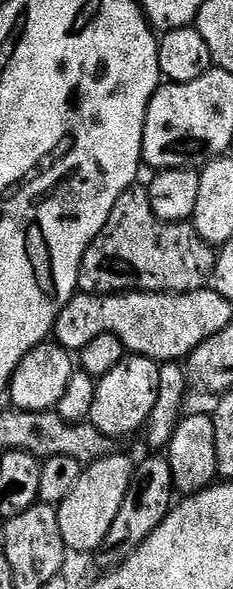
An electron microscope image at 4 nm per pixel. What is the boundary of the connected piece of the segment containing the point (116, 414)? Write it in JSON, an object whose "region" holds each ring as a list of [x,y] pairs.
{"region":[[[129,354],[106,375],[98,377],[96,383],[95,404],[91,404],[88,421],[109,438],[120,440],[124,434],[136,430],[138,433],[151,416],[151,408],[155,408],[159,396],[159,365],[152,358]]]}

